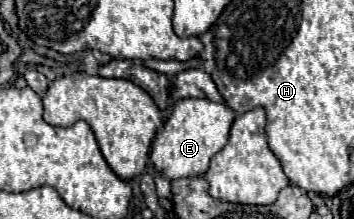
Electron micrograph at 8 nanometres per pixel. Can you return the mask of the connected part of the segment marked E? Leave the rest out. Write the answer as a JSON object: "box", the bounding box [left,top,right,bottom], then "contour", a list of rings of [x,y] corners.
{"box":[151,98,235,180],"contour":[[[199,98],[177,100],[171,116],[167,118],[163,130],[155,136],[151,146],[151,162],[155,166],[155,172],[163,174],[167,180],[205,174],[209,160],[227,144],[233,120],[235,116],[225,104]]]}

